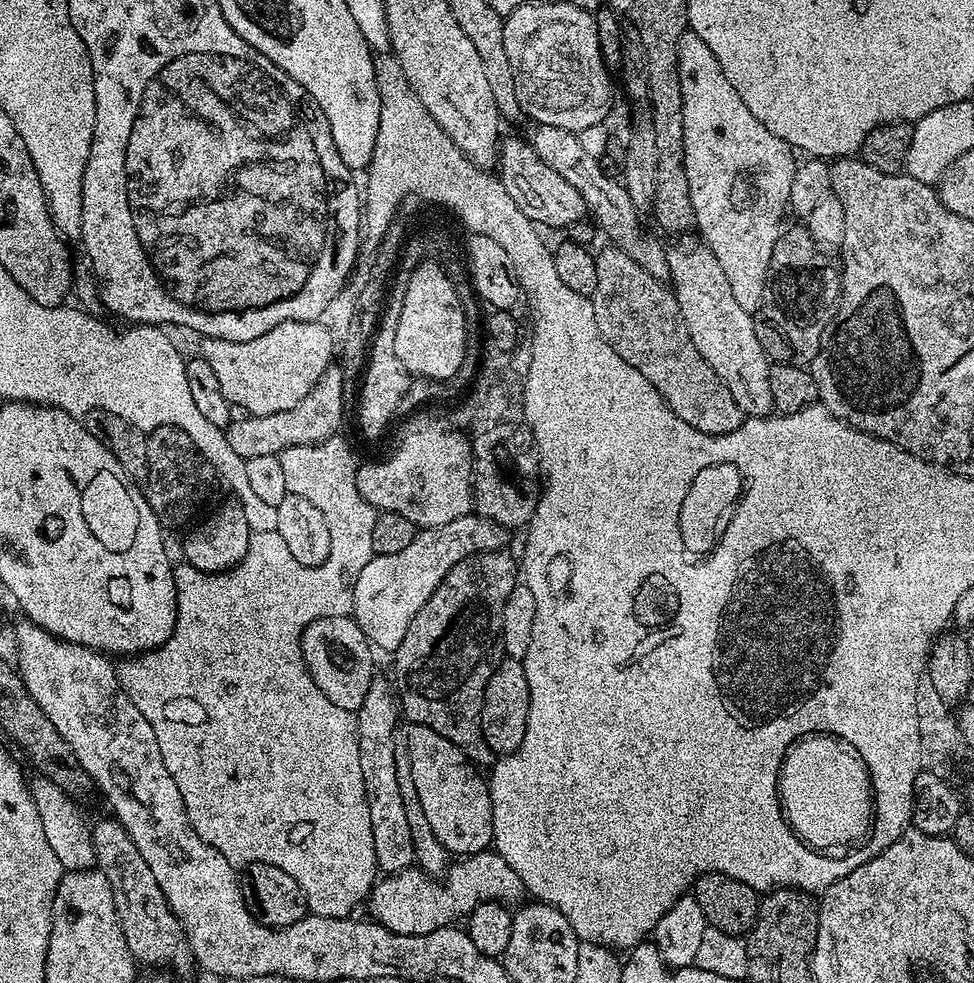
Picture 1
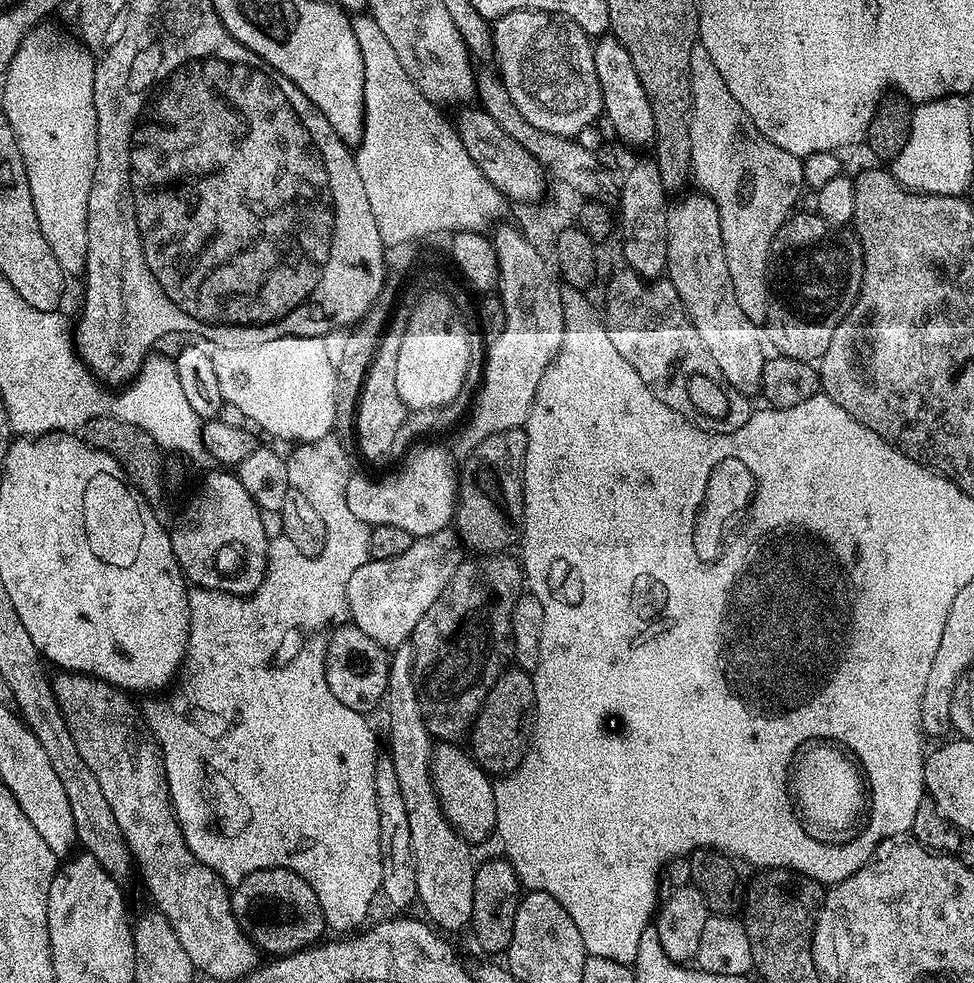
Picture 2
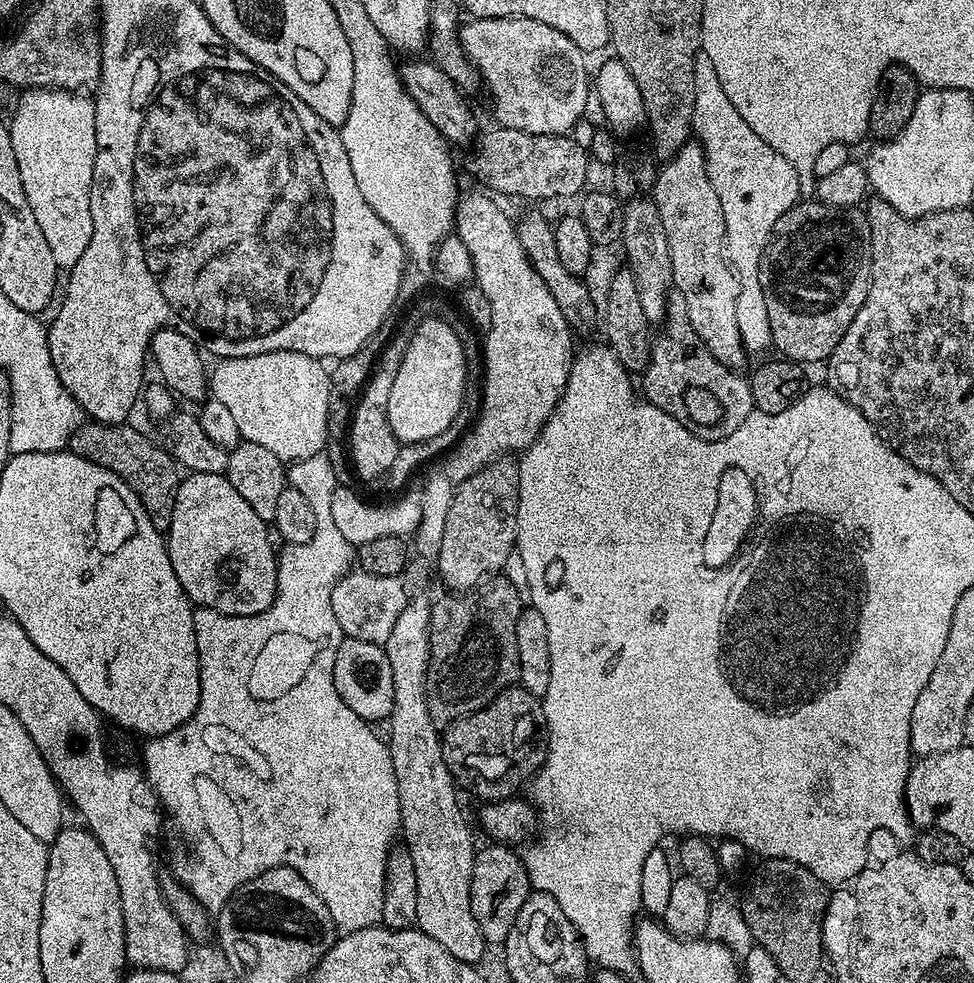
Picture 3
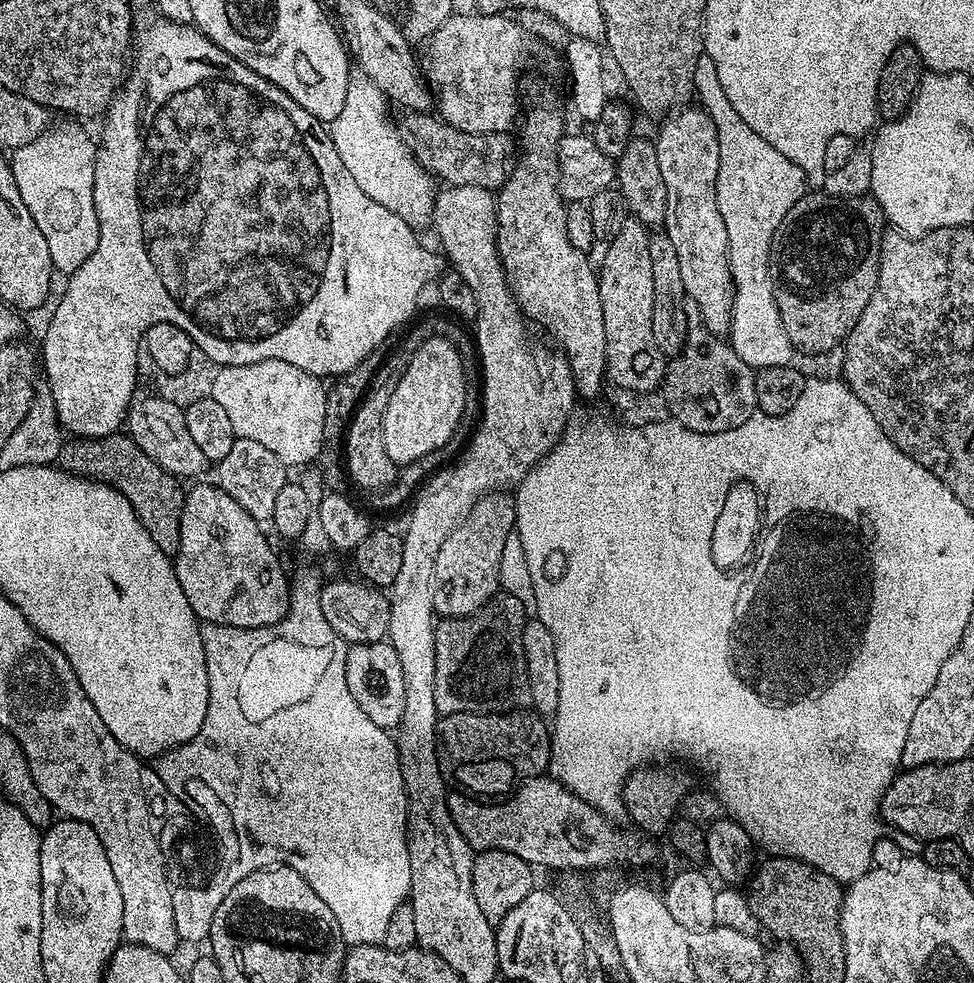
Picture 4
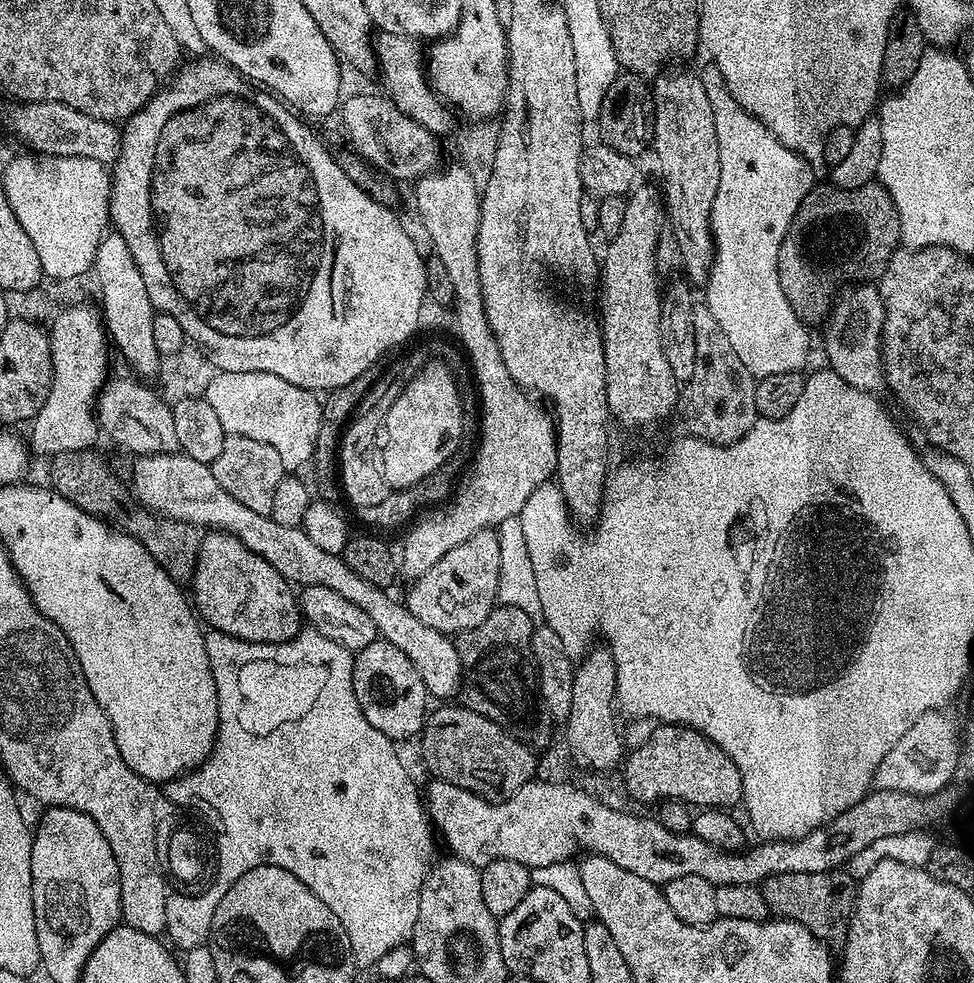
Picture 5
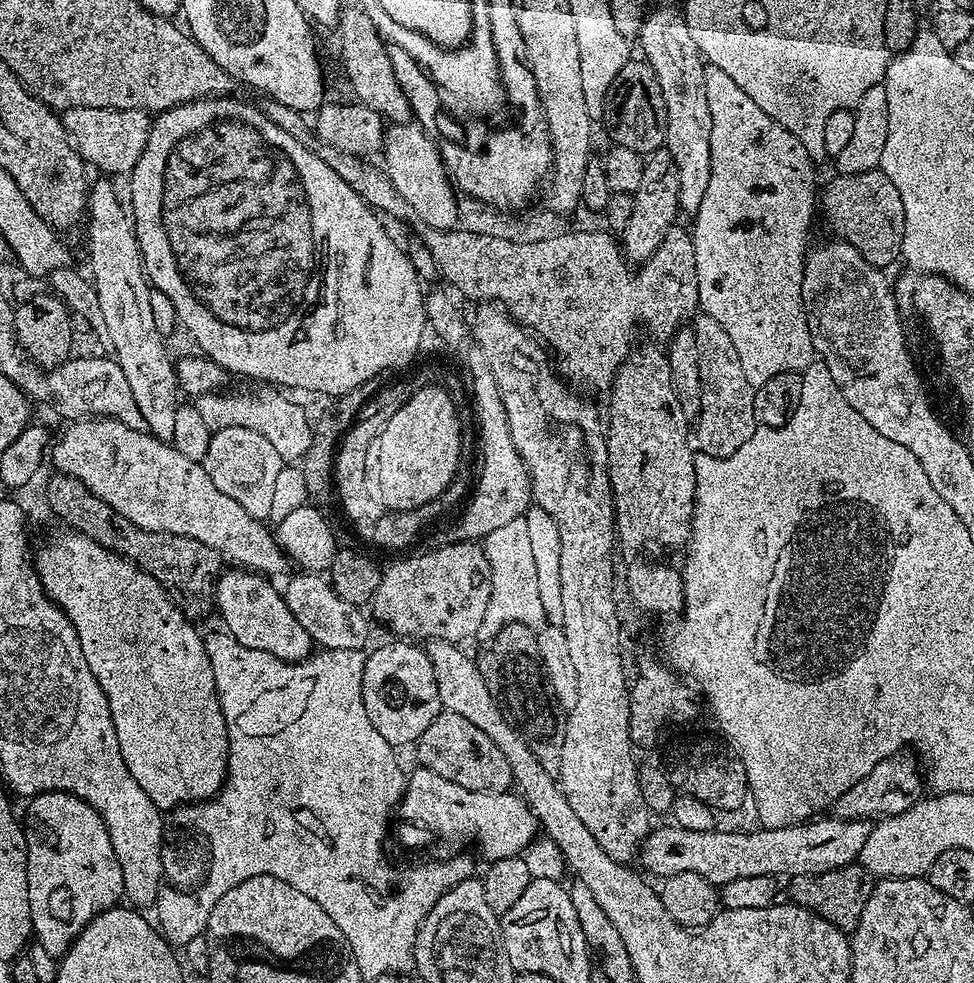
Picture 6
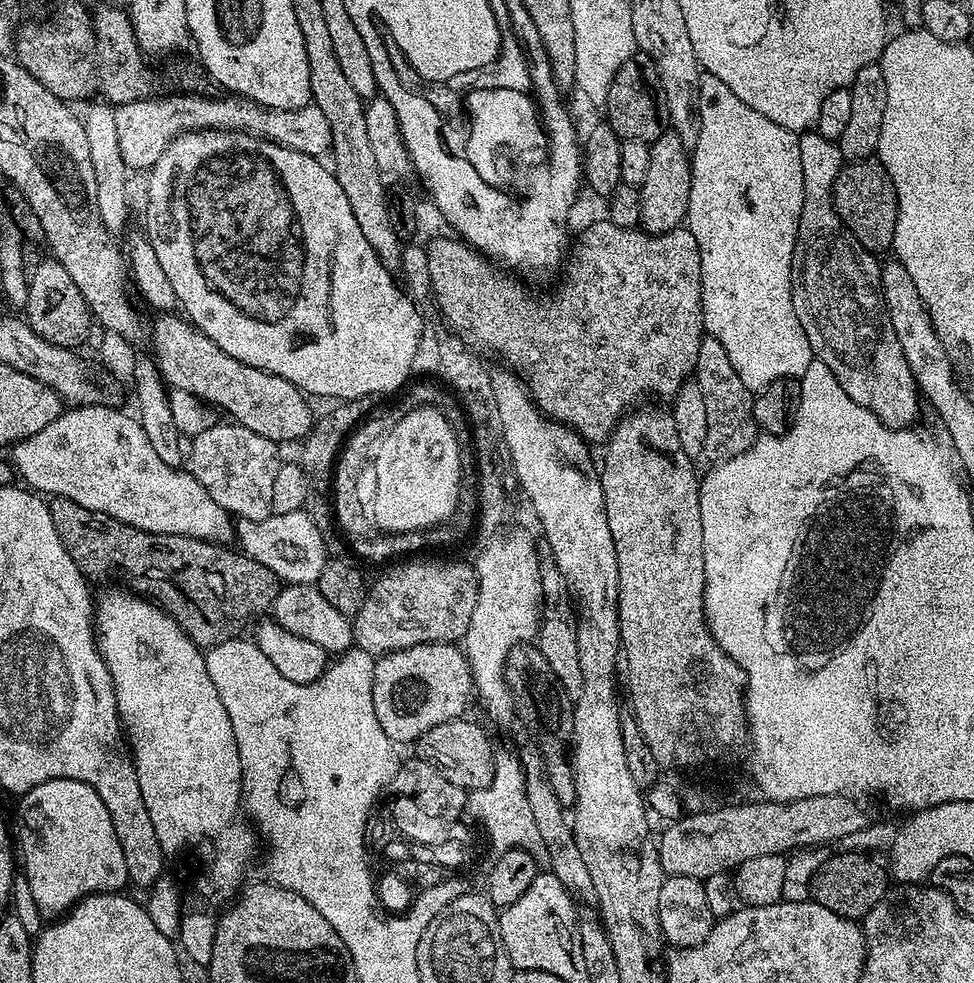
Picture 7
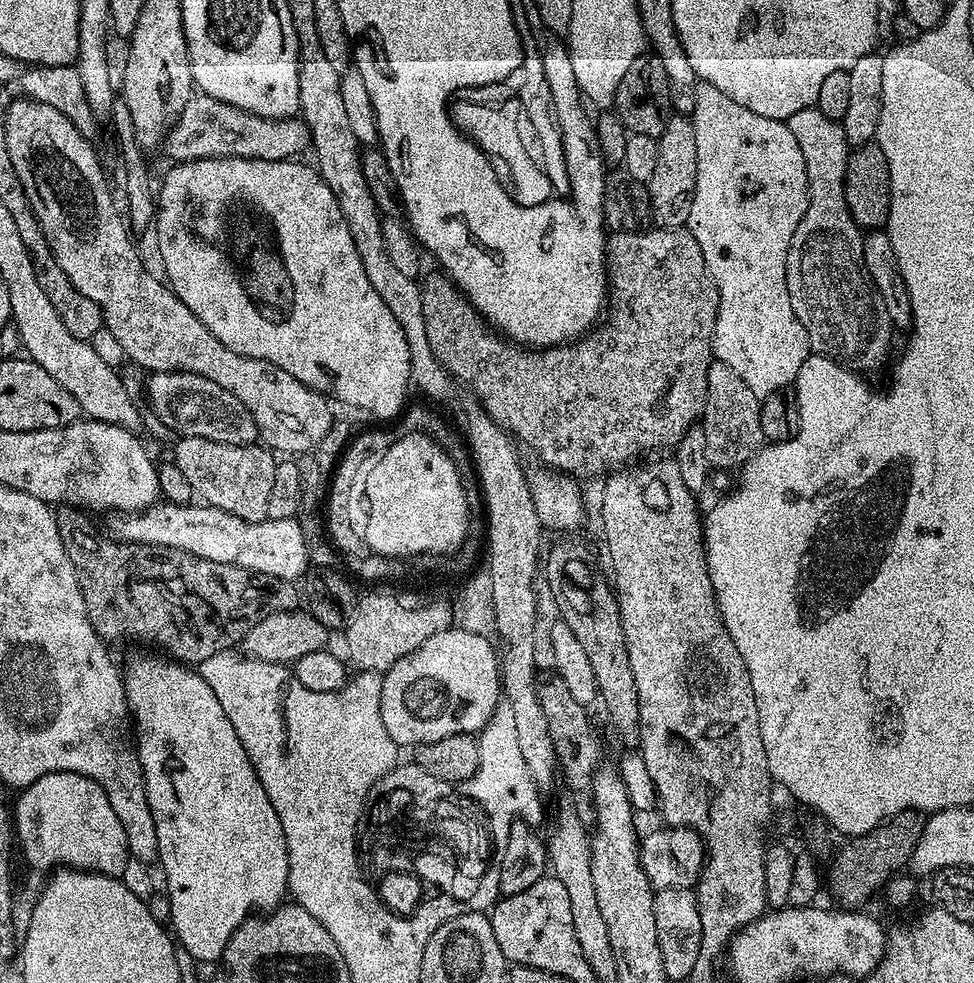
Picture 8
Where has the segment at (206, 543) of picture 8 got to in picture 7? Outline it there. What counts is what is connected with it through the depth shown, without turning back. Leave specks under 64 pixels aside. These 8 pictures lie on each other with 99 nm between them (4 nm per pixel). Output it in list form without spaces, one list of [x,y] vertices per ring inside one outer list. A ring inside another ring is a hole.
[[[291,512],[267,516],[264,520],[237,519],[234,524],[234,540],[239,551],[245,556],[262,562],[284,584],[315,584],[322,566],[329,559],[318,534],[318,526],[309,518],[307,512]]]

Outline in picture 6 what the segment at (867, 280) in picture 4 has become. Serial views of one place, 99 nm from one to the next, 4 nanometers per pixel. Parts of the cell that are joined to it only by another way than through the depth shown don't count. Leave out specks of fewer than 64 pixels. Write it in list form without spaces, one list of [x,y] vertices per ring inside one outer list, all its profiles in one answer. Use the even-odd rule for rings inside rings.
[[[879,168],[866,170],[862,174],[836,174],[833,177],[825,188],[823,185],[818,196],[819,211],[822,216],[824,212],[825,222],[836,231],[833,233],[850,246],[854,246],[854,250],[858,250],[858,254],[862,254],[866,262],[885,266],[884,264],[892,264],[895,260],[899,261],[902,256],[902,238],[906,234],[906,210],[902,206],[902,194],[898,194],[898,186],[894,186],[894,182],[890,182],[890,178],[886,178],[886,174]]]

